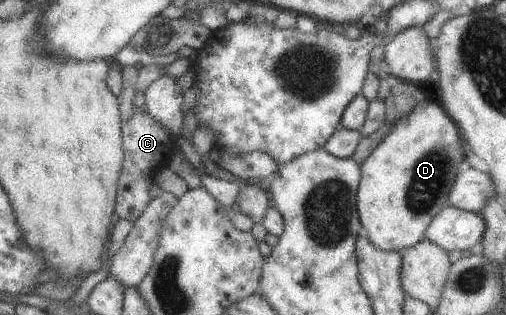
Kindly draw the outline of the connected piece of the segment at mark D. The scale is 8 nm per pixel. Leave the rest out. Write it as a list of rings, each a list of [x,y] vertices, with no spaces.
[[[426,98],[412,108],[408,116],[398,120],[384,140],[361,163],[360,180],[356,191],[356,210],[363,232],[378,250],[402,250],[423,240],[424,232],[436,215],[448,207],[446,194],[450,181],[458,172],[468,170],[466,153],[462,148],[461,130],[449,117],[441,103]]]

